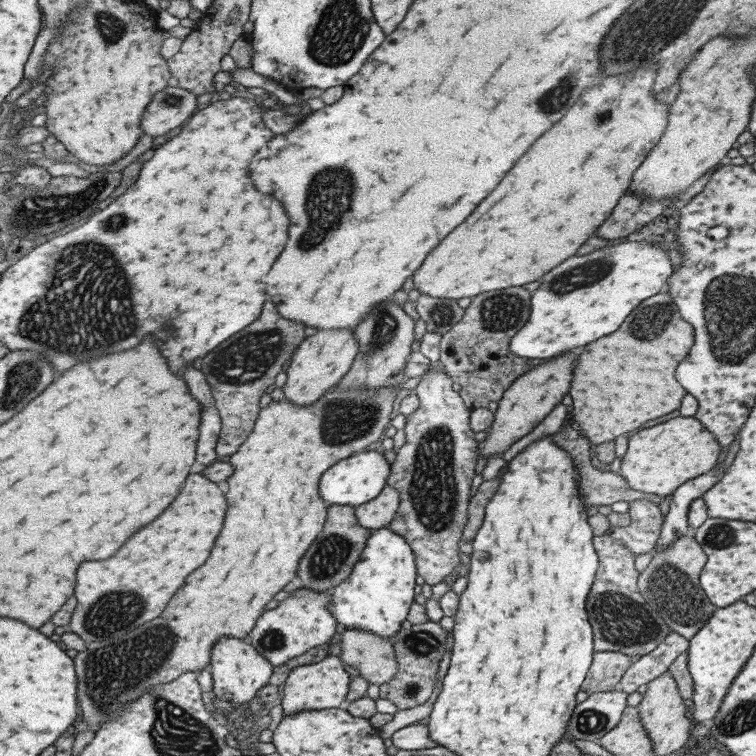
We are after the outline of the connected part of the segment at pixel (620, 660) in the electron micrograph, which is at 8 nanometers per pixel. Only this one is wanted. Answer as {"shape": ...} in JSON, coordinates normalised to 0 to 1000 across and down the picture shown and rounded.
{"shape":[[[786,862],[784,874],[769,913],[783,918],[819,910],[821,897],[835,880],[835,869],[820,862]]]}

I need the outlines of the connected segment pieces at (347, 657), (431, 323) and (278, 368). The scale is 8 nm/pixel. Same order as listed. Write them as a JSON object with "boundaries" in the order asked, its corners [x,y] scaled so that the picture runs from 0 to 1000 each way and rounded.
{"boundaries":[[[[456,832],[451,873],[476,890],[488,905],[508,906],[525,890],[519,848],[481,832]]],[[[558,388],[550,398],[550,407],[556,422],[565,429],[565,439],[577,439],[583,444],[615,415],[603,397],[581,396]]],[[[352,399],[347,415],[341,418],[341,423],[336,423],[336,429],[325,431],[315,444],[304,444],[304,450],[294,452],[288,460],[278,463],[270,471],[267,492],[275,500],[284,526],[284,538],[292,553],[292,570],[284,593],[287,603],[300,607],[315,595],[320,585],[324,585],[341,553],[345,541],[344,525],[357,508],[362,508],[365,496],[378,488],[389,464],[403,448],[402,434],[398,426],[373,421],[365,413],[365,405],[360,399]]]]}

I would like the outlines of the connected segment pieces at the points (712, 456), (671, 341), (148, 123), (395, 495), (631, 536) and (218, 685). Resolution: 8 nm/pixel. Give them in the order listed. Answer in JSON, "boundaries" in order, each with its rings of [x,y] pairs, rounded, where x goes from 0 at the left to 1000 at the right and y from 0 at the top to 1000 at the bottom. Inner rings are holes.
{"boundaries":[[[[899,550],[839,574],[823,604],[819,626],[839,648],[878,659],[910,635],[942,622],[950,603],[952,587],[934,565],[919,550]]],[[[884,388],[866,389],[852,397],[828,421],[828,426],[817,439],[812,439],[812,444],[807,442],[772,460],[770,471],[765,474],[765,481],[759,484],[759,497],[757,497],[757,511],[759,511],[754,513],[754,521],[759,526],[757,548],[759,548],[759,558],[765,558],[767,569],[772,571],[771,575],[786,587],[812,582],[828,571],[847,566],[857,556],[881,550],[899,540],[907,516],[894,505],[892,489],[915,460],[918,433],[899,421],[897,410]]],[[[235,115],[208,122],[193,140],[184,168],[196,180],[214,180],[262,147],[262,127]]],[[[511,642],[497,659],[470,671],[474,694],[487,700],[503,700],[519,692],[528,671],[529,652]]],[[[839,661],[832,665],[833,693],[825,698],[807,698],[803,709],[823,716],[836,734],[861,731],[876,704],[877,683],[872,667],[860,661]]],[[[295,841],[290,844],[280,856],[278,864],[279,896],[282,897],[282,915],[286,922],[295,927],[307,927],[315,934],[323,929],[331,929],[347,907],[356,905],[356,899],[362,889],[362,882],[347,864],[341,862],[336,853],[328,847],[316,845],[315,843]]]]}

